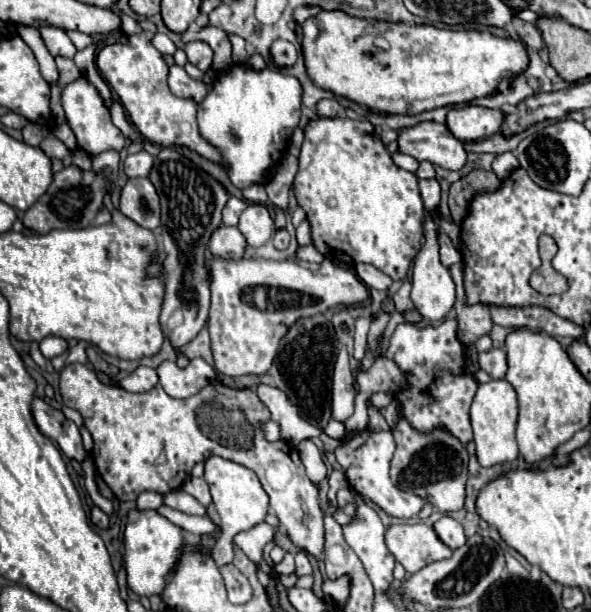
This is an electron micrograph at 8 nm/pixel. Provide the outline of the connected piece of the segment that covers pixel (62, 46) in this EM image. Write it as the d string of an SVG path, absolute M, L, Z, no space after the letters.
M42 27L40 33L42 33L42 39L44 39L48 51L50 51L54 57L60 55L60 57L72 59L72 57L76 55L76 47L74 47L72 41L68 39L66 31L62 31L62 29L52 29L52 27Z

